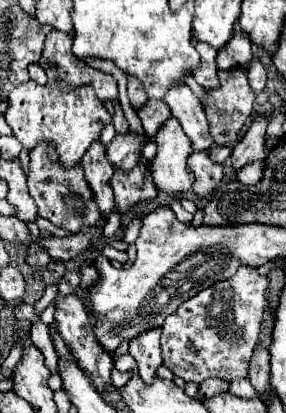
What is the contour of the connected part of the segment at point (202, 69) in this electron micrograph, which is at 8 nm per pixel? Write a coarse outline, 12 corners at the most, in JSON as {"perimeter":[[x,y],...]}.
{"perimeter":[[196,42],[200,64],[192,70],[204,88],[216,88],[216,50]]}

